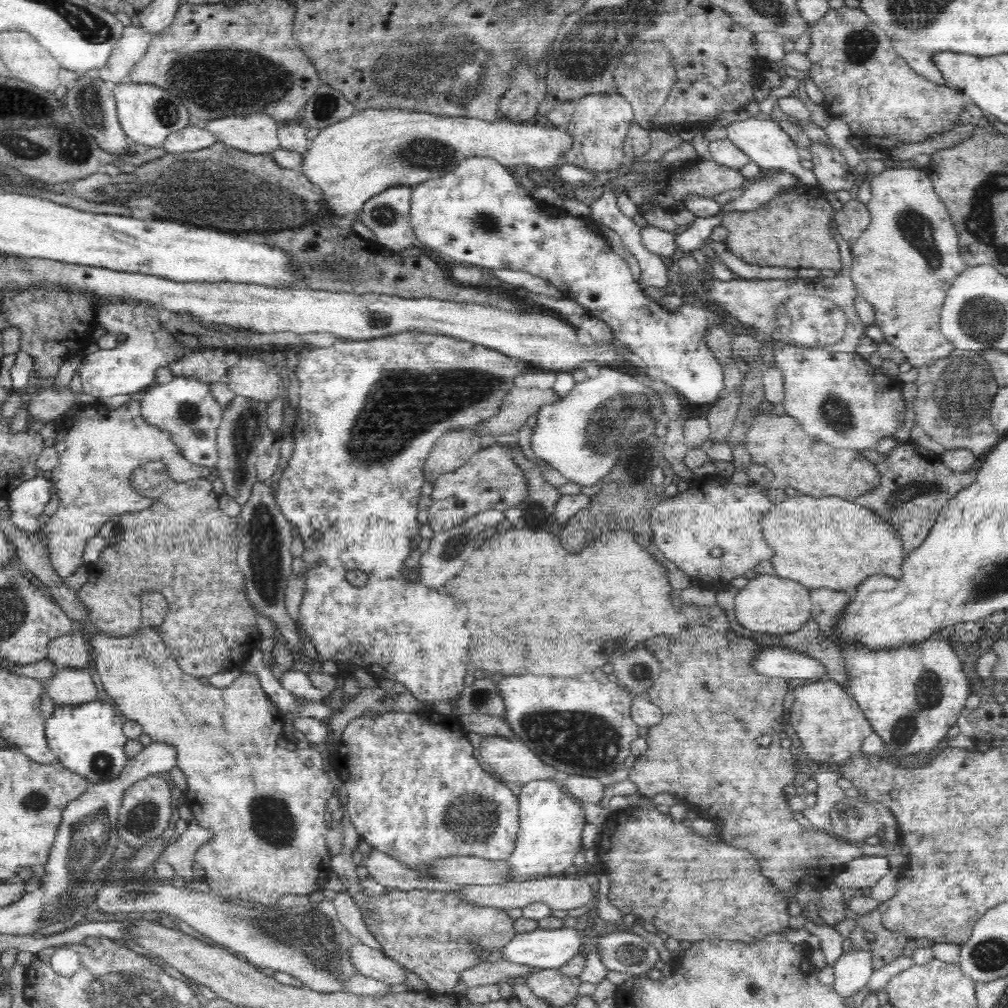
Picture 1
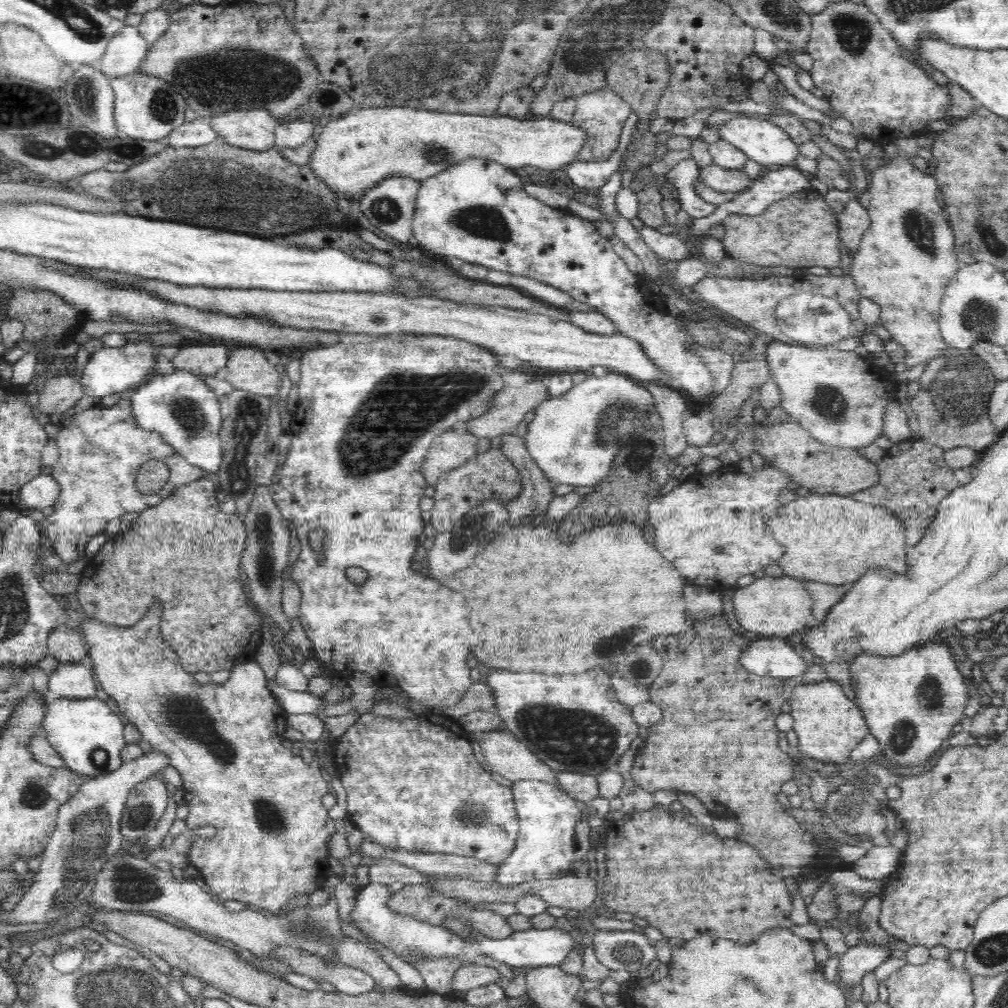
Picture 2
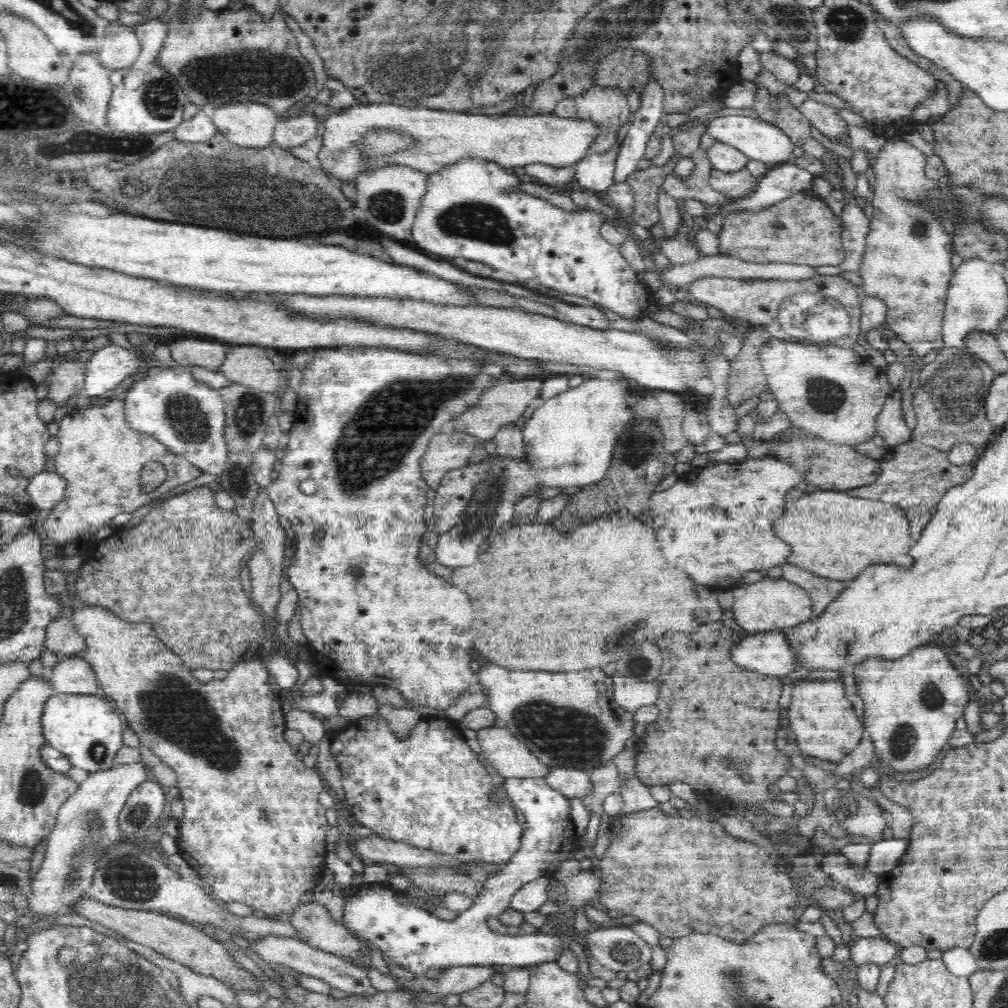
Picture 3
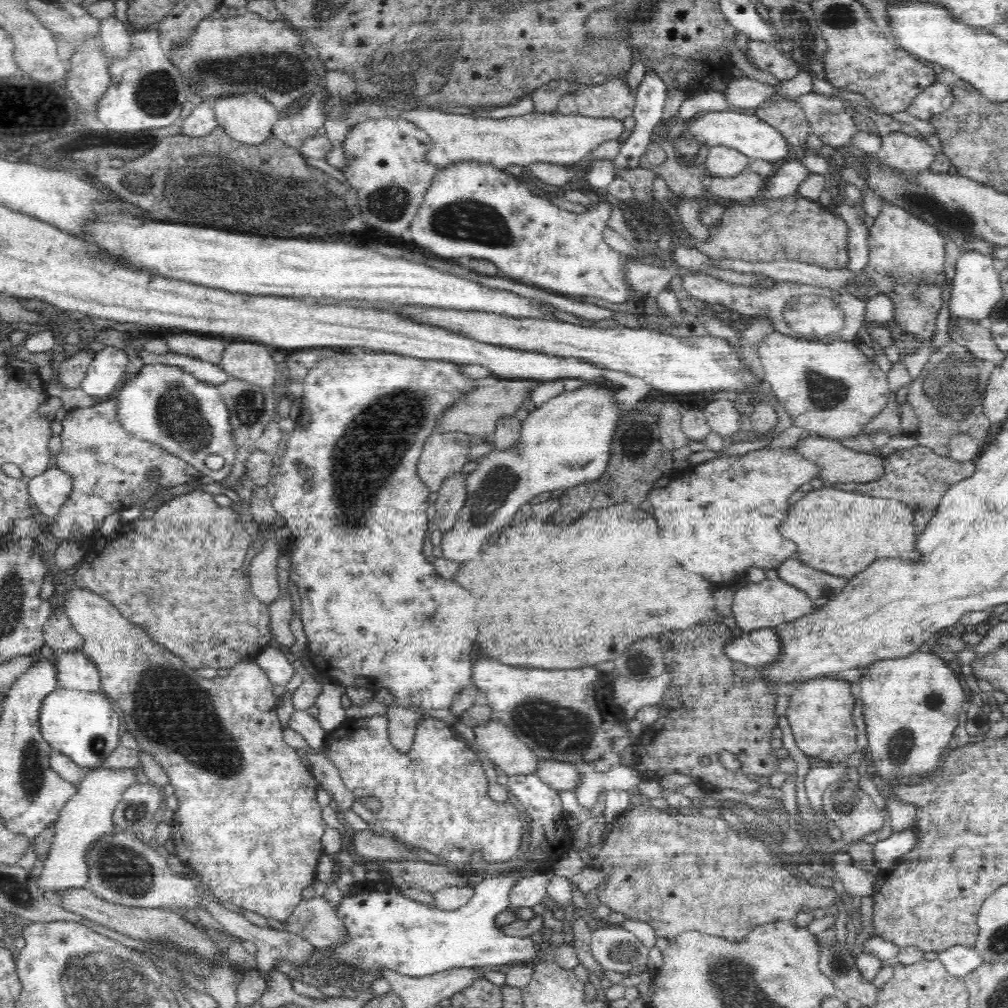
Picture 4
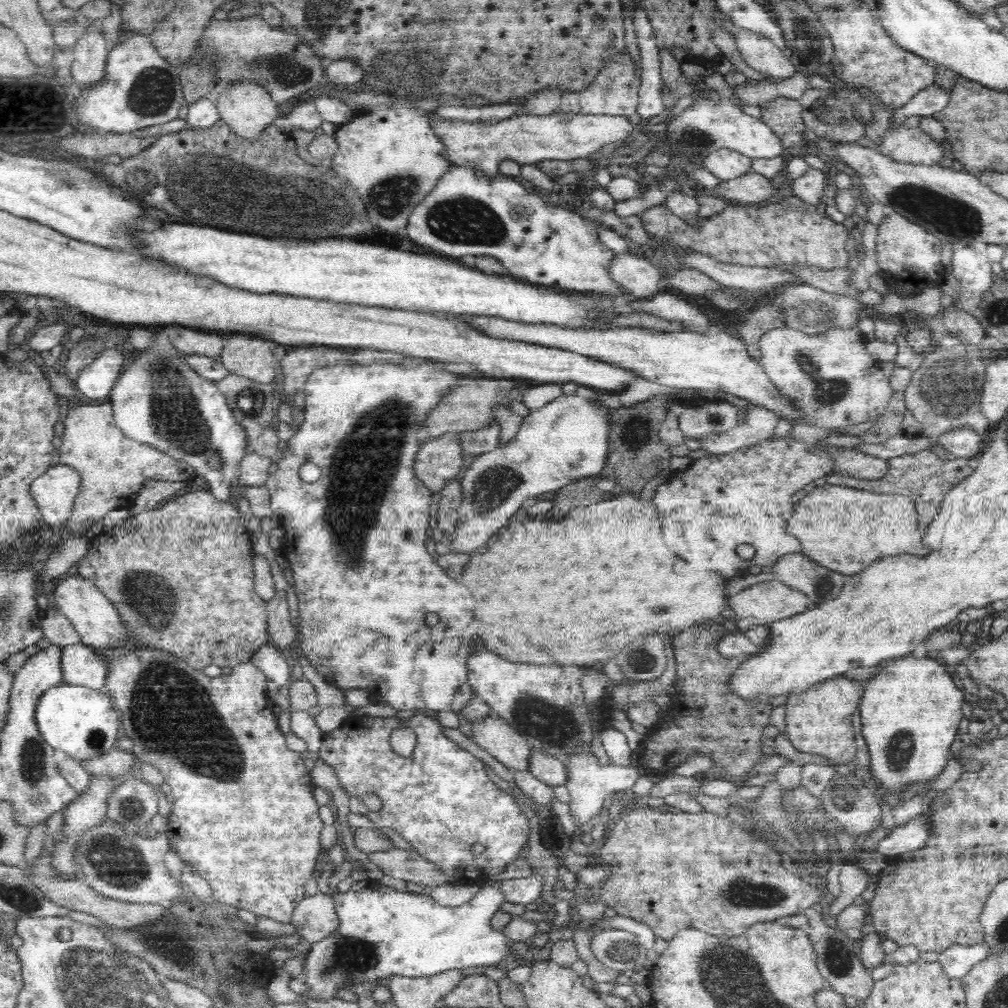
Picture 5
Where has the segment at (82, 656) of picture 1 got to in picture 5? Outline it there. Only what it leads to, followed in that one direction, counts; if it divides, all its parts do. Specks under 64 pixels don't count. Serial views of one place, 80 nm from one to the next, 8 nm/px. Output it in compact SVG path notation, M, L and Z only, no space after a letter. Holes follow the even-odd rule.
M46 610L41 622L43 636L55 646L70 647L70 644L82 643L82 637L70 622L70 619L57 610Z

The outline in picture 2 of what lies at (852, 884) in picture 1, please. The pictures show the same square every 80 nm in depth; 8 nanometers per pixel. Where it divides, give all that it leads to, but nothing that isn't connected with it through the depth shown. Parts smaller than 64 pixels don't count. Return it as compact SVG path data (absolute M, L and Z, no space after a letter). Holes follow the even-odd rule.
M894 845L874 846L861 859L853 862L856 875L870 879L885 879L899 866L904 850Z

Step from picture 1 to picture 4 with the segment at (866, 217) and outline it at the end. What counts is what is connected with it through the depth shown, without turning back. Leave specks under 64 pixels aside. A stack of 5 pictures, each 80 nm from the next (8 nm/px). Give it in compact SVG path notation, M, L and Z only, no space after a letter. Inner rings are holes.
M843 200L836 209L849 227L848 238L846 238L849 258L844 267L854 272L860 271L867 266L869 260L869 231L864 220L860 218L858 212L848 200Z

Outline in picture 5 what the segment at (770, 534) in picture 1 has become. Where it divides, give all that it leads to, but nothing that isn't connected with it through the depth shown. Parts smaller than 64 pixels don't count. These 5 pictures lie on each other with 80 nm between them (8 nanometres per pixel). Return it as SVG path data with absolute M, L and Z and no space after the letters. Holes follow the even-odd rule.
M826 484L816 487L795 506L786 531L802 543L802 553L830 570L858 574L878 558L930 554L930 547L922 543L924 531L918 525L916 503L904 495Z

